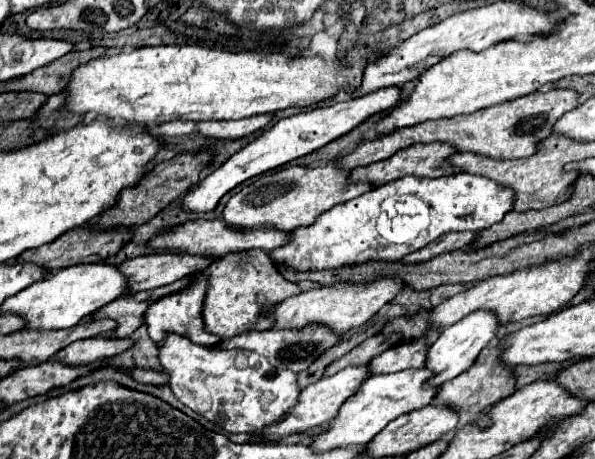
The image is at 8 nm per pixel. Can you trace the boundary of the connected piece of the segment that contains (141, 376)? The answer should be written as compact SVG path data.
M134 369L132 379L136 379L138 383L148 383L148 385L156 385L156 387L162 387L164 383L170 381L168 373L164 373L164 371L144 371L144 369Z

